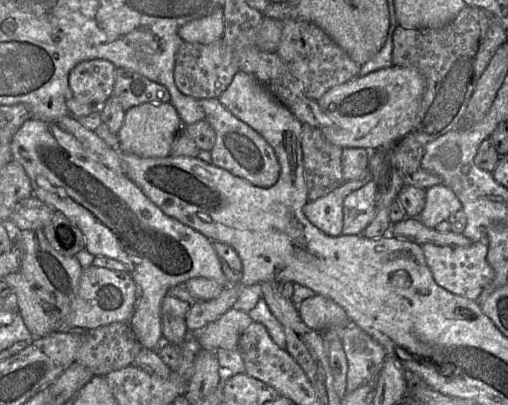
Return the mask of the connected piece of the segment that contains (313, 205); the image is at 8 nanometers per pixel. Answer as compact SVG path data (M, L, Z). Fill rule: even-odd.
M368 170L364 176L357 180L344 181L328 194L308 201L303 206L306 218L320 231L328 236L341 235L343 227L343 200L372 179Z

